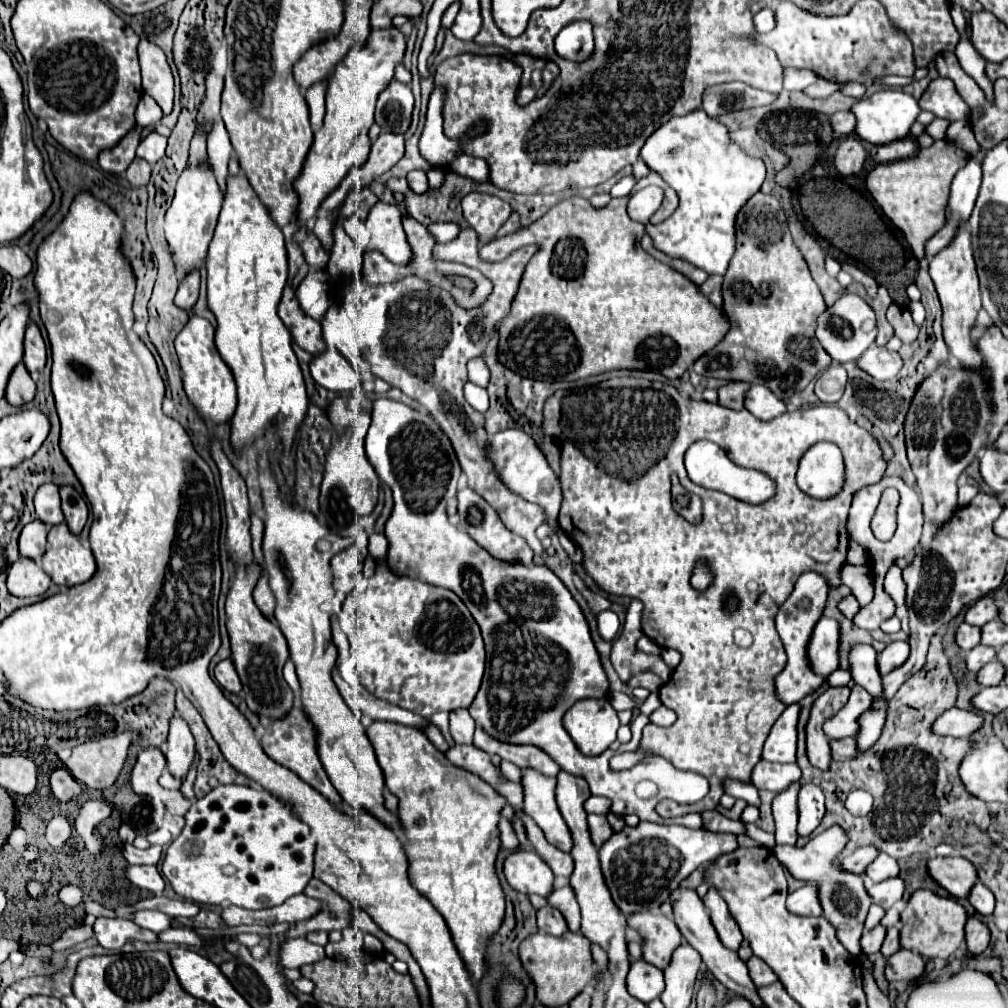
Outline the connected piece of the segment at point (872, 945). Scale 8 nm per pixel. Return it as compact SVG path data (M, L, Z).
M875 926L873 930L863 932L863 936L861 936L861 950L863 950L863 954L869 956L873 952L879 952L883 938L885 938L885 928L883 926Z

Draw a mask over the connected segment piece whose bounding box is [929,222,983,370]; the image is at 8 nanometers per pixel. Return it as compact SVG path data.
M965 222L959 224L951 244L929 260L929 276L935 282L943 306L943 336L951 356L955 356L961 362L961 366L981 370L983 368L981 354L977 354L975 342L969 338L969 330L973 328L977 312L981 308L981 294L979 294L979 278L977 278L973 250L971 250L971 234Z

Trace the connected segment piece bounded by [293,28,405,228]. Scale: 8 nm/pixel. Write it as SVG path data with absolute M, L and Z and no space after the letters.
M395 28L373 30L363 48L353 48L343 62L335 66L335 72L327 88L327 114L323 126L315 132L315 142L305 158L301 174L295 178L293 188L297 192L299 204L295 214L295 224L305 226L309 218L315 216L319 204L341 184L351 168L361 166L369 156L369 126L373 124L377 94L391 82L395 66L403 60L405 36Z

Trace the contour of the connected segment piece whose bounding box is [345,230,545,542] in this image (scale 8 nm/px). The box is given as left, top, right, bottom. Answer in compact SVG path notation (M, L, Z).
M471 230L461 232L451 242L437 244L433 248L435 258L477 268L493 282L493 296L489 296L489 304L477 310L461 310L447 294L435 292L431 286L415 278L403 278L403 282L395 282L393 286L365 286L361 280L353 280L345 294L363 356L371 364L371 372L429 410L451 440L469 488L493 506L507 530L523 536L527 542L535 538L535 530L545 522L545 514L537 504L523 502L523 498L509 494L509 490L501 486L501 480L485 458L489 436L483 428L483 414L465 402L463 384L467 382L465 366L469 358L483 354L487 342L495 334L495 324L505 316L505 312L509 312L525 264L537 250L539 248L535 244L529 244L515 250L501 262L489 264L479 260L477 234Z

